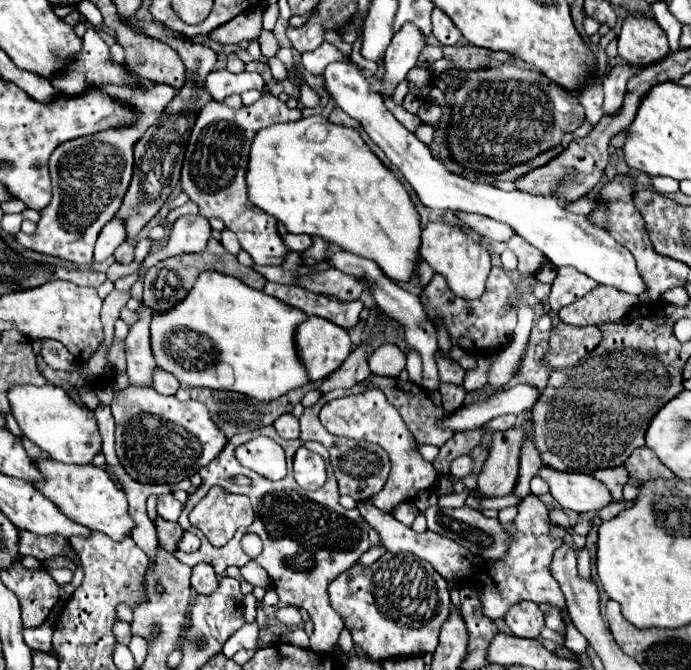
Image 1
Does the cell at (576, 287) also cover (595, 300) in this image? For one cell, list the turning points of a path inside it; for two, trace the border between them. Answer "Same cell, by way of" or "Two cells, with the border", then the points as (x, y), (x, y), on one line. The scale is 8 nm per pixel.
Two cells, with the border (558, 313), (562, 308), (578, 302), (585, 294), (588, 294), (600, 285)

